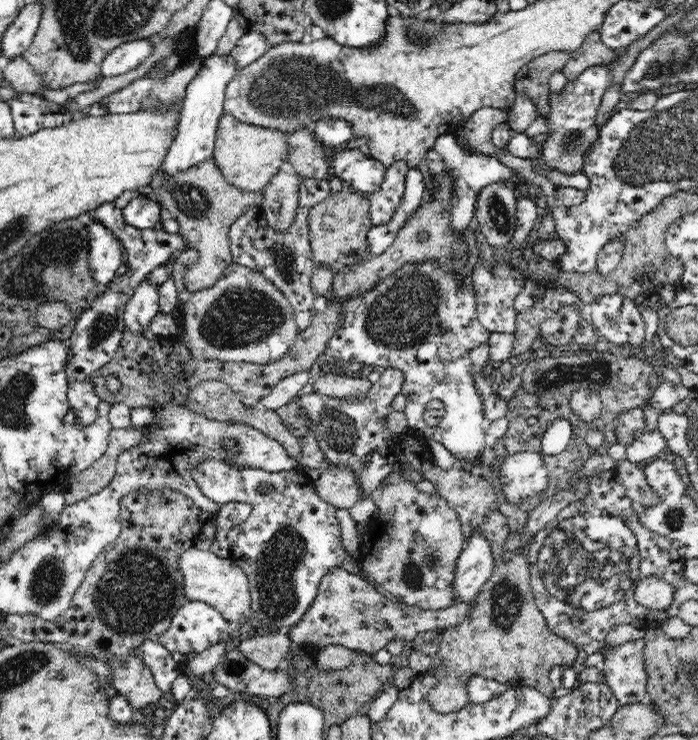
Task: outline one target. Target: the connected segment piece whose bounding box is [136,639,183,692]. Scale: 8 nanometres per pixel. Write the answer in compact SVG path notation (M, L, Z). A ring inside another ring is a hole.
M157 639L144 640L136 655L152 671L154 681L162 692L171 690L173 683L183 674L183 665L174 660L171 652Z

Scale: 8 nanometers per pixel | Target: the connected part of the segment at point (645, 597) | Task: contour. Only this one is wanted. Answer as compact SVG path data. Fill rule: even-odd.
M650 576L642 578L634 591L634 601L638 605L648 608L649 610L668 610L673 607L673 597L676 589L670 586L668 582Z

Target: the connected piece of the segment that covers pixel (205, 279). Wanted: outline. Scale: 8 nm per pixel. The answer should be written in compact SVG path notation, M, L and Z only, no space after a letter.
M204 160L192 168L186 168L182 172L176 172L174 176L167 176L161 168L158 172L152 174L152 182L148 184L153 189L154 194L158 197L158 203L162 205L167 216L173 216L178 221L178 234L185 238L187 248L194 249L199 252L199 263L195 264L184 275L184 286L188 292L198 292L204 288L210 288L216 284L216 280L222 276L222 272L226 267L233 264L231 255L230 239L228 238L228 230L232 223L236 222L246 210L253 205L260 206L263 196L261 192L243 191L228 184L224 179L224 175L218 169L218 165L214 160Z

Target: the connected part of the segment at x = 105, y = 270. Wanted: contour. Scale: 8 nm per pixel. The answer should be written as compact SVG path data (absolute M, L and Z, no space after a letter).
M92 220L87 226L89 234L88 264L96 283L106 286L116 276L122 264L123 245L104 224Z

